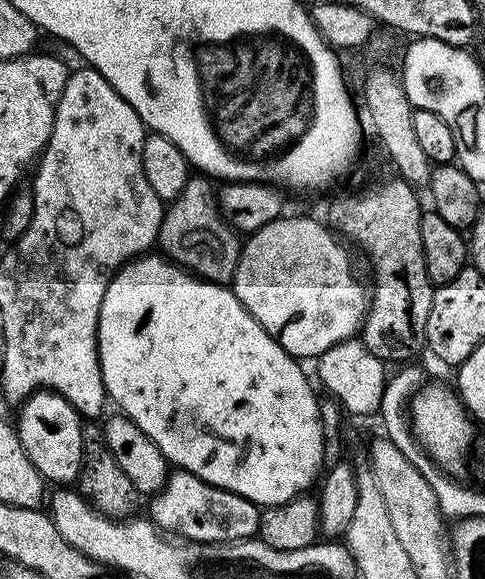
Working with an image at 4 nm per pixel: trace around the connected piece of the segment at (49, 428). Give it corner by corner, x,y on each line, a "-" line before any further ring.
45,390
33,392
29,398
22,401
17,412
18,437
32,466
36,466
43,480
51,485
73,485
82,473
82,462
86,455
83,417
79,416
78,411
60,394

